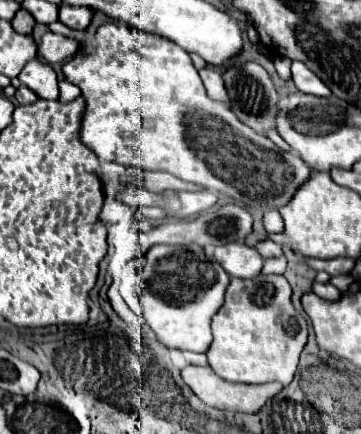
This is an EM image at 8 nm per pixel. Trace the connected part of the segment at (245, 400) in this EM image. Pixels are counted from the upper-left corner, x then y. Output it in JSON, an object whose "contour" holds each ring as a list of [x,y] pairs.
{"contour":[[[185,366],[181,370],[185,384],[209,406],[231,412],[255,412],[273,398],[283,386],[267,384],[235,384],[219,378],[209,366]]]}

